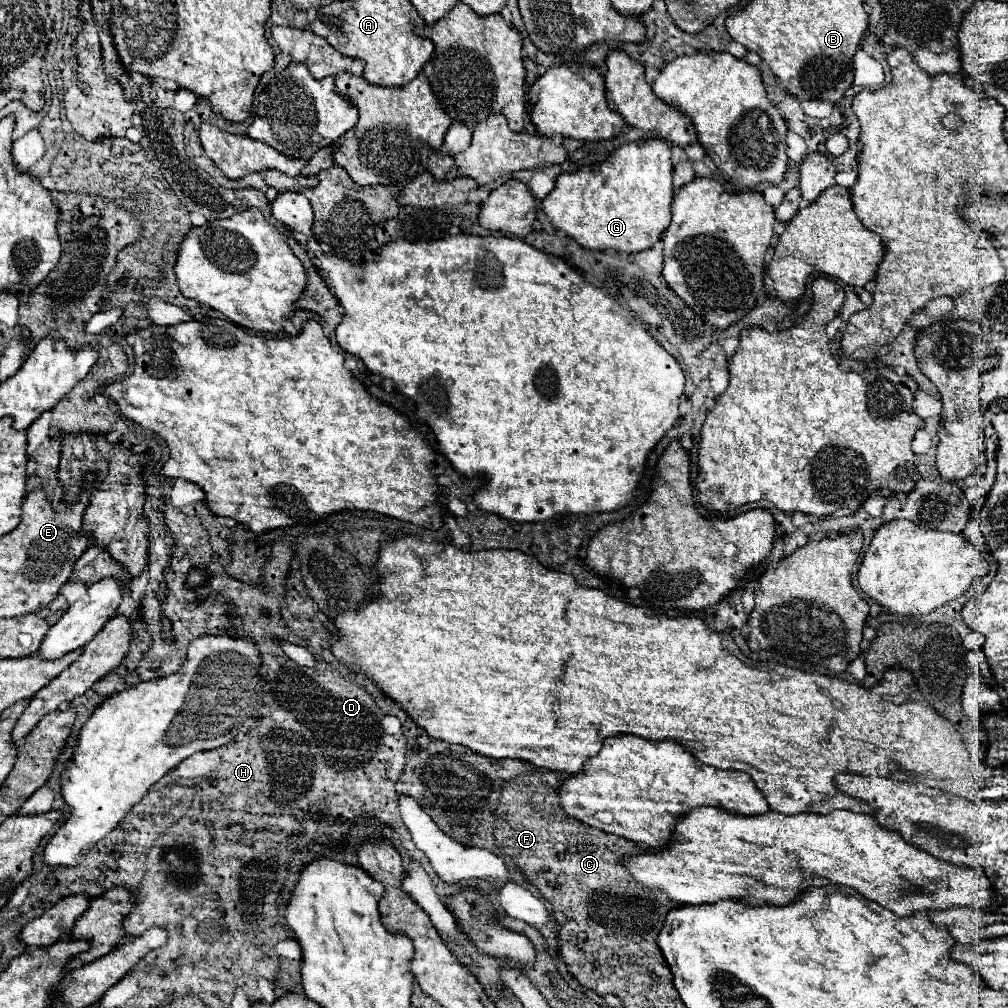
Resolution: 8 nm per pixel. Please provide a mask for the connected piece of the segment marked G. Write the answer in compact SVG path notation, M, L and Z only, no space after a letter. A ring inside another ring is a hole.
M647 138L617 148L595 170L579 168L575 172L563 172L541 204L551 224L565 230L583 248L611 248L631 254L651 248L671 224L671 178L671 146L661 138Z

